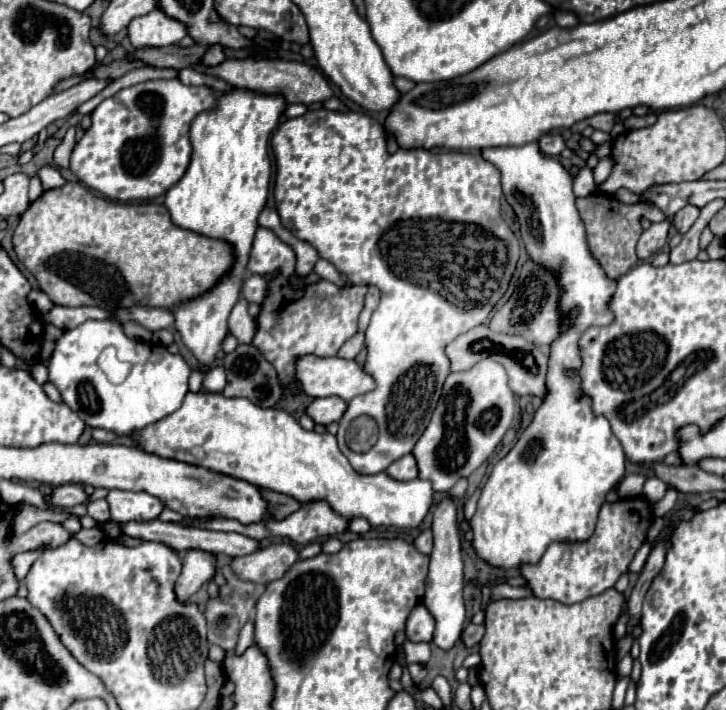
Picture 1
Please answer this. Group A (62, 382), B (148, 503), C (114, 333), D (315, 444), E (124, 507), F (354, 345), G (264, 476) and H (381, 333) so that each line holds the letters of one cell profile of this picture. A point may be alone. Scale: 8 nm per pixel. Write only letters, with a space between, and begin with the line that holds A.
A C
B E
D G
F
H

